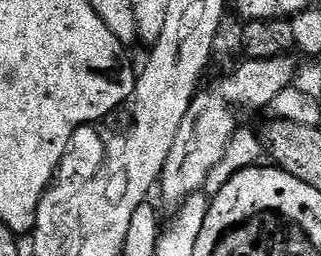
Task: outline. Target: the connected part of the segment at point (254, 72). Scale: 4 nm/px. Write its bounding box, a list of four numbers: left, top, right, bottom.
[159,55,297,205]

